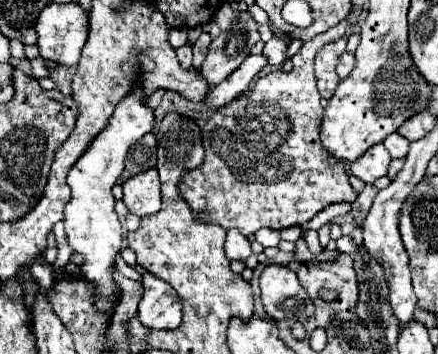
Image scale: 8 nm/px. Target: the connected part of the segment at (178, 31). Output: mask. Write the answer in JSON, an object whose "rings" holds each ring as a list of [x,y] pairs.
{"rings":[[[170,28],[170,34],[168,34],[168,42],[172,44],[172,48],[180,48],[188,42],[188,34],[186,34],[186,28]]]}

